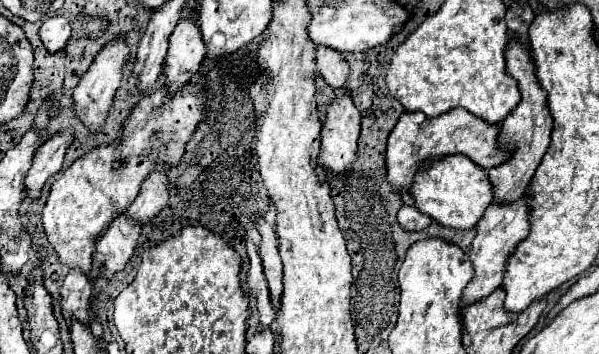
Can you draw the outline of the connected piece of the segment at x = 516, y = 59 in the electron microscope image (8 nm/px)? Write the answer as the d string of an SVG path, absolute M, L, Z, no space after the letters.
M509 38L509 42L507 42L505 68L507 68L507 72L511 72L511 76L519 84L521 102L503 120L501 134L499 134L501 142L505 146L509 146L509 148L513 146L513 156L505 164L489 170L489 182L493 186L493 202L495 204L509 204L513 200L519 200L527 192L529 182L531 182L541 158L549 148L549 142L551 142L549 136L551 136L551 128L553 128L553 120L551 120L549 108L547 108L547 92L541 88L541 84L535 76L535 64L531 60L531 52L517 38Z

